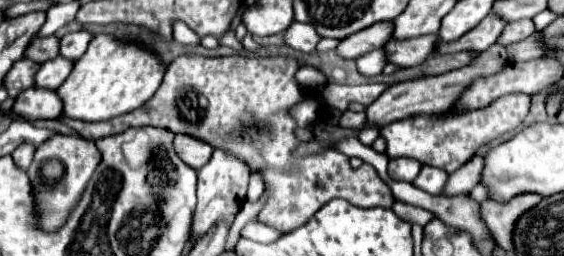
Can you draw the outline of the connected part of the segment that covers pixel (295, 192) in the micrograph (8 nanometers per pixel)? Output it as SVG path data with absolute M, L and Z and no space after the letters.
M179 55L165 73L165 79L157 93L137 111L131 111L127 115L119 115L119 119L109 119L103 123L89 123L89 121L79 121L79 119L67 119L65 115L59 115L57 119L65 123L67 127L75 129L81 137L91 137L91 139L101 139L109 137L115 133L121 133L129 127L163 127L173 133L183 133L191 135L195 139L201 139L209 143L213 149L225 149L235 155L239 155L251 171L259 171L263 181L265 181L265 205L259 211L259 221L263 225L269 225L281 233L289 233L303 223L311 219L325 203L329 203L335 197L341 197L349 201L351 205L359 205L363 209L371 207L391 207L395 203L395 197L391 195L391 189L387 183L379 177L373 165L363 163L359 169L351 169L349 157L335 151L327 149L319 155L307 155L307 157L297 157L295 149L299 147L299 139L295 137L297 121L289 115L289 109L311 95L297 83L295 73L301 69L301 63L293 57L245 57L245 55L231 55L231 57L201 57L201 55Z

